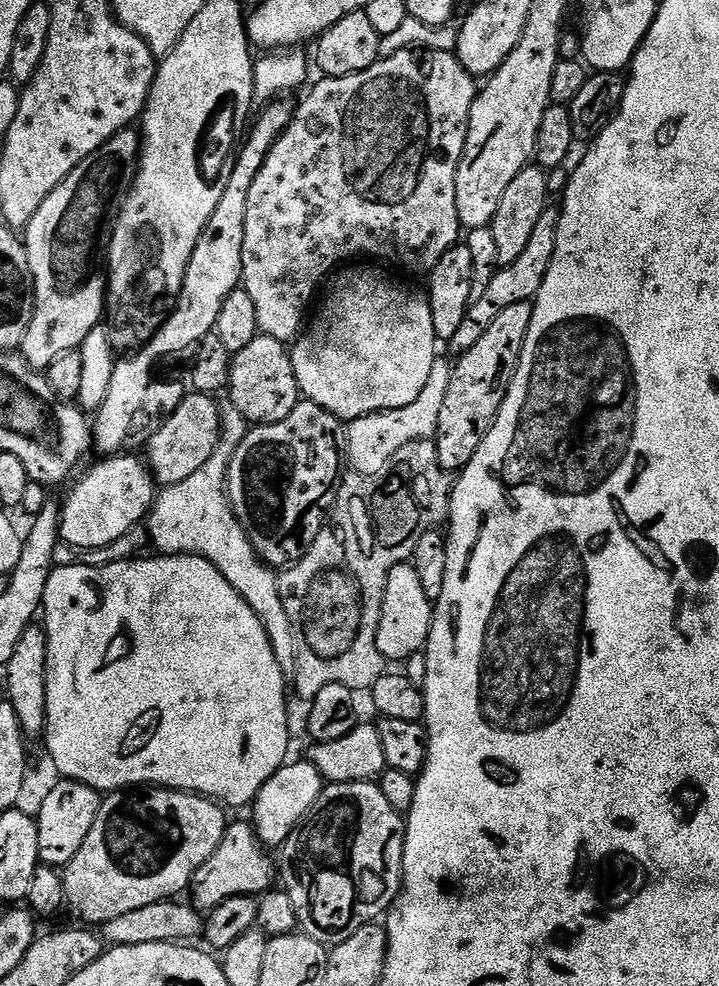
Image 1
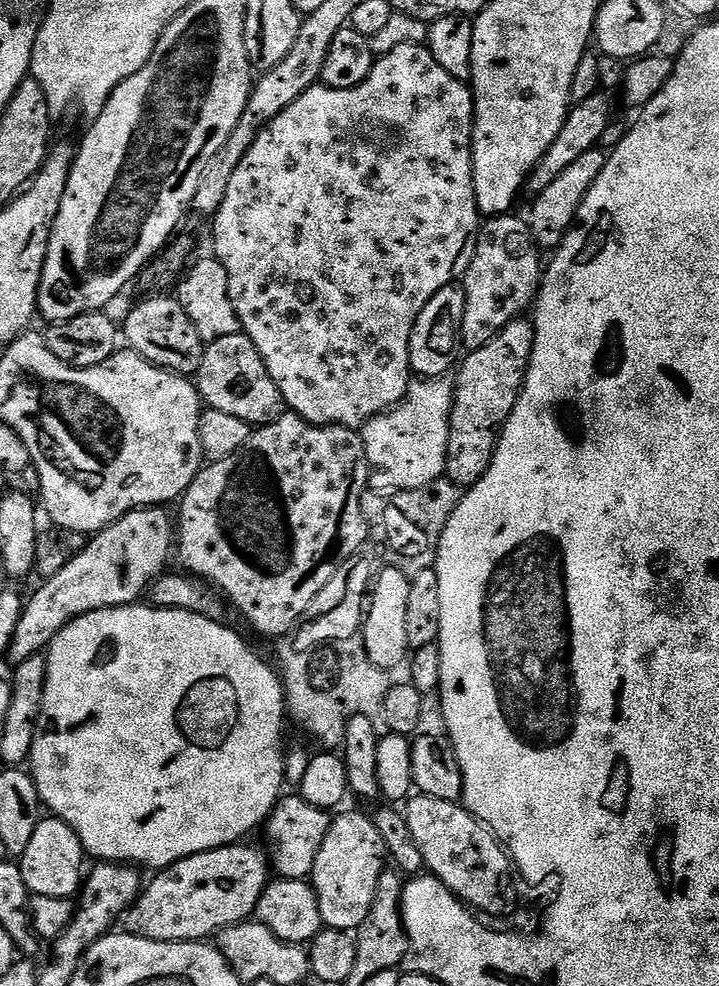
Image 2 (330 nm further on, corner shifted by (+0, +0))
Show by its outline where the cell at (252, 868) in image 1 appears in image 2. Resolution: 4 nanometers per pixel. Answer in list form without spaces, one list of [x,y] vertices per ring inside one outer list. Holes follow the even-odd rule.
[[[299,794],[285,795],[279,800],[266,821],[275,875],[286,880],[308,880],[314,870],[318,850],[322,850],[322,842],[326,842],[332,821],[333,817],[325,809],[310,806],[310,802],[306,802]]]

